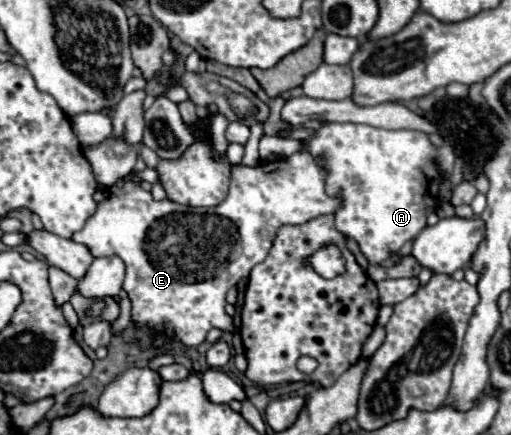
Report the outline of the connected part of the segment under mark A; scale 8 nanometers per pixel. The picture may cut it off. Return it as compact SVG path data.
M326 122L308 140L306 150L320 168L326 170L326 194L342 200L342 206L334 212L336 230L346 238L358 242L360 252L370 264L384 262L392 252L398 252L406 242L414 240L420 230L426 228L428 214L436 212L438 192L442 184L438 148L430 142L428 134L418 130L386 130L368 124L334 124Z

